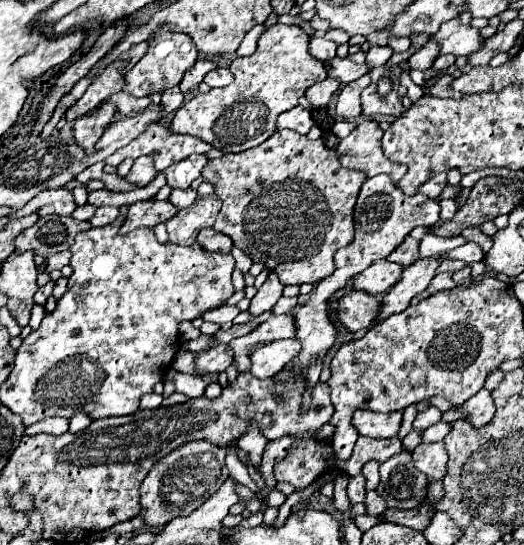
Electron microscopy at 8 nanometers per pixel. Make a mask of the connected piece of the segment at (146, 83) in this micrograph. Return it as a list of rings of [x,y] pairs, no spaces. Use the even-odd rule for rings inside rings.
[[[159,26],[155,36],[149,40],[149,50],[147,54],[131,68],[131,70],[125,75],[125,92],[133,94],[133,96],[149,96],[151,92],[155,90],[165,90],[165,88],[171,88],[175,84],[181,82],[183,74],[195,66],[199,58],[199,52],[191,40],[189,34],[181,34],[181,32],[175,32],[171,30],[171,26]]]

